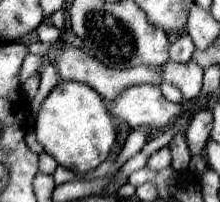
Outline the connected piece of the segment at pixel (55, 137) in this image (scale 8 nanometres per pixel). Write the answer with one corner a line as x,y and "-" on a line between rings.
62,81
46,95
36,115
34,133
44,151
76,175
86,175
106,161
116,141
116,129
104,99
96,91
88,89
88,85
80,85
76,81

